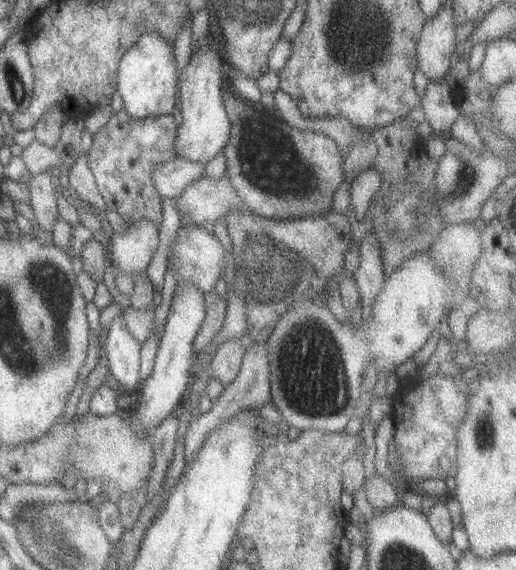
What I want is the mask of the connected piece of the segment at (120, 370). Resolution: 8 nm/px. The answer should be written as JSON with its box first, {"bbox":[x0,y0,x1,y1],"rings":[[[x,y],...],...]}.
{"bbox":[105,315,140,390],"rings":[[[121,315],[115,317],[105,334],[105,358],[109,373],[117,385],[127,390],[140,385],[138,368],[140,364],[140,345],[127,333]]]}

